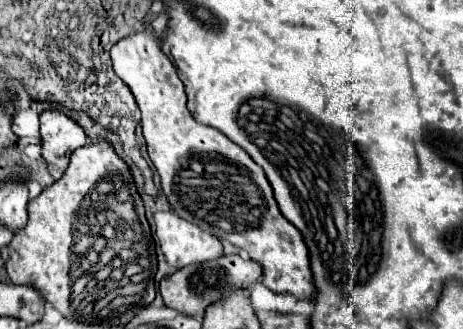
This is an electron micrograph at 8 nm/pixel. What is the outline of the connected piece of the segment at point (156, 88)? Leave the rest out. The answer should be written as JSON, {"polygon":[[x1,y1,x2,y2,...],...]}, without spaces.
{"polygon":[[150,28,136,32,136,36,128,36,112,46,112,62,114,72,122,78,122,82,130,88,138,108,142,110,142,130,148,144,148,154,156,164,156,170,162,178,162,192,166,194,172,210,190,220,192,224,204,228,206,232,214,234,216,238,224,238,234,246,248,252,252,260,262,266,262,284,276,292,276,294,292,294,296,300,312,300,314,298,314,282,310,276,310,254,306,252,306,242,294,224,290,224,272,196,270,182,266,180,264,170,242,150,234,144,228,136,212,126,198,124,186,108,186,92,184,84,176,74,174,64,164,56,160,50,160,38,150,34]]}

